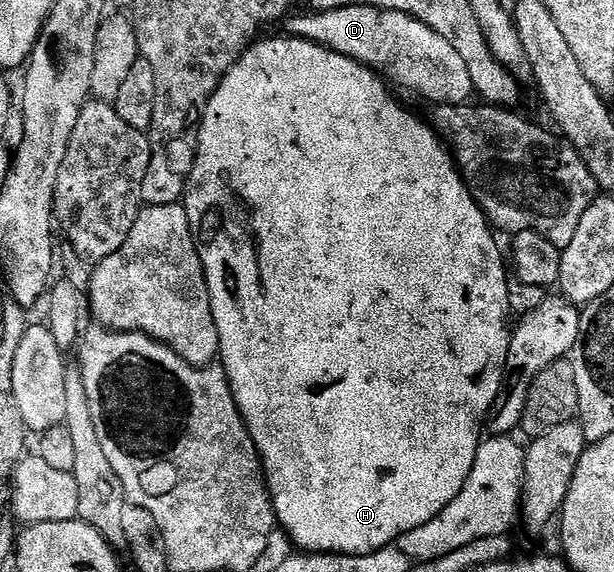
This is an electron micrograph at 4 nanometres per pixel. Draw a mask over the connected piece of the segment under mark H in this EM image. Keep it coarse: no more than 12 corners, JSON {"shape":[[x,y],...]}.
{"shape":[[260,39],[181,203],[304,553],[473,470],[513,313],[448,145]]}

